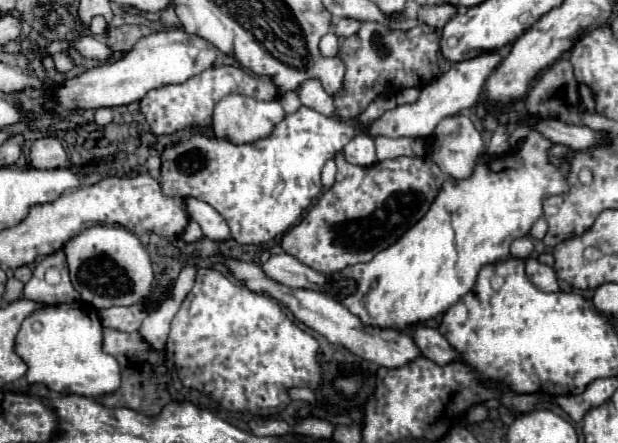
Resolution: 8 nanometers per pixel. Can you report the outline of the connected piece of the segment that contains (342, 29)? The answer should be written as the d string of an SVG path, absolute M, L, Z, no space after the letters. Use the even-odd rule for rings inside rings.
M343 17L343 19L337 19L337 23L335 23L335 35L341 39L355 35L359 29L361 29L361 21L357 21L357 19L345 19Z

